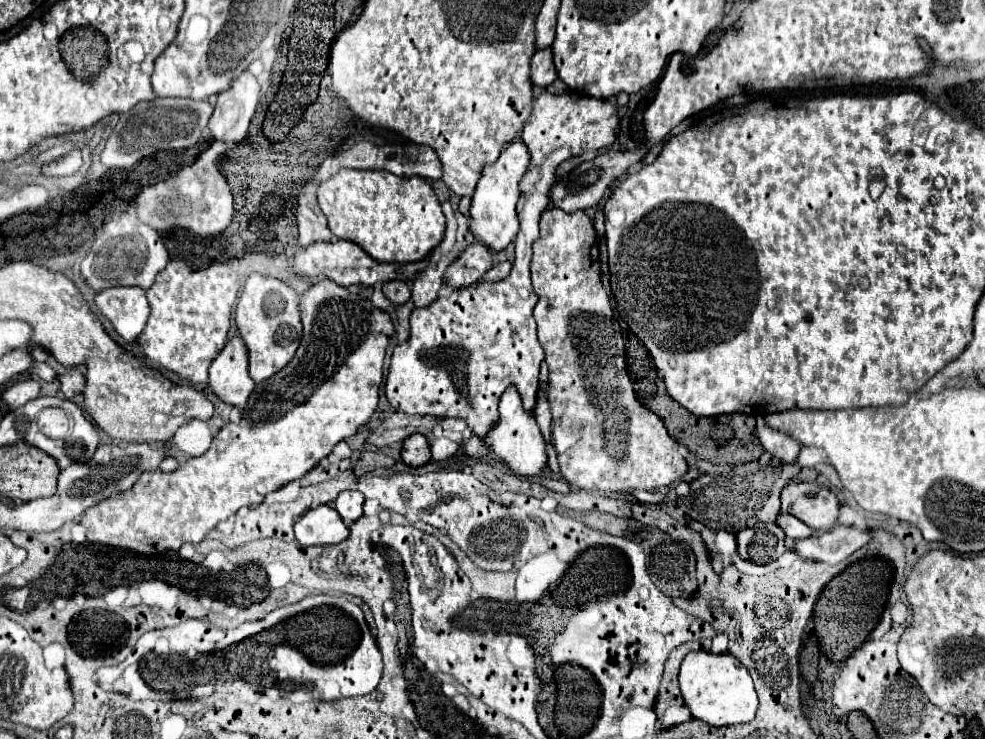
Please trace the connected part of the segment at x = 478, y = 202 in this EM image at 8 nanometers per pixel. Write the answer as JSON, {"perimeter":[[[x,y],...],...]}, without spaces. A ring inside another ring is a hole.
{"perimeter":[[[513,140],[499,156],[495,164],[487,164],[483,168],[483,176],[477,184],[477,190],[473,194],[471,202],[471,218],[473,218],[473,234],[475,240],[487,244],[493,252],[499,252],[507,248],[507,244],[515,238],[519,232],[519,216],[517,216],[517,200],[521,196],[519,184],[529,170],[531,164],[531,154],[525,148],[521,140]]]}

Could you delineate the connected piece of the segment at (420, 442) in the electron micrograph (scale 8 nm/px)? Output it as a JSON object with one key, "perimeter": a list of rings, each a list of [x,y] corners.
{"perimeter":[[[411,434],[409,438],[405,438],[403,440],[403,448],[401,448],[401,458],[409,466],[427,464],[429,458],[431,458],[431,450],[429,450],[427,438],[423,434]]]}

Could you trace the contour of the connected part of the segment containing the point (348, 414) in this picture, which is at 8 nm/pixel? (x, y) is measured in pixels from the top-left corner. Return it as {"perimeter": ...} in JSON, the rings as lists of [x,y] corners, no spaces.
{"perimeter":[[[319,280],[301,296],[301,320],[303,340],[295,358],[281,372],[255,386],[241,424],[223,426],[203,456],[187,460],[175,472],[145,472],[125,496],[113,496],[113,500],[89,508],[79,520],[87,528],[89,542],[139,554],[159,554],[163,550],[179,550],[183,542],[201,542],[209,530],[227,520],[241,506],[259,504],[265,494],[291,480],[299,480],[321,458],[329,456],[337,442],[353,436],[359,426],[369,422],[377,410],[383,358],[391,334],[395,332],[389,314],[375,308],[369,300],[351,294],[347,288],[333,284],[333,280]]]}

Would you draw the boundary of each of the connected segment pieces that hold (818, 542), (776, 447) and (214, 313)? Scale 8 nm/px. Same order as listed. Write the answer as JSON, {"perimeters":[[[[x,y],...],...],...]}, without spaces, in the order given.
{"perimeters":[[[[835,526],[825,534],[797,540],[795,550],[809,560],[839,564],[855,550],[865,546],[871,538],[873,538],[871,530],[859,530],[855,526]]],[[[761,416],[757,418],[757,430],[759,430],[759,442],[763,444],[765,452],[769,452],[773,458],[779,458],[783,464],[791,464],[797,458],[801,450],[801,444],[797,440],[769,428]]],[[[171,260],[167,268],[157,274],[155,284],[147,290],[151,316],[145,330],[137,338],[143,354],[149,360],[161,364],[163,368],[175,372],[181,380],[187,380],[191,384],[207,384],[207,368],[213,360],[213,354],[217,354],[219,348],[227,342],[231,308],[235,304],[237,292],[239,292],[239,276],[225,264],[213,264],[203,270],[193,270],[183,260]]]]}

